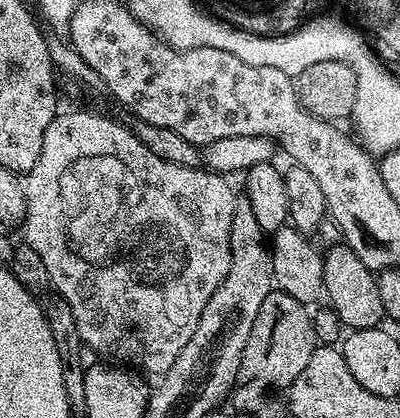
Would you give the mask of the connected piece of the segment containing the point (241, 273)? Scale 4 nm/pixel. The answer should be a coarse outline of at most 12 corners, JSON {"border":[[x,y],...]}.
{"border":[[244,197],[233,208],[230,264],[204,312],[220,329],[252,325],[274,289],[266,233]]}

